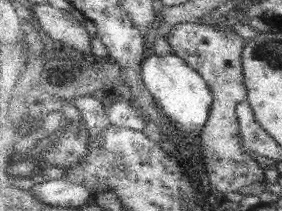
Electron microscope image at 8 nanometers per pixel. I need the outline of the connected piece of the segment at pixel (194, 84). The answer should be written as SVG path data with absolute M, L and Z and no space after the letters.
M149 52L142 63L142 78L163 113L182 131L188 142L197 148L199 135L214 105L214 91L207 85L202 73L191 67L183 56L173 53L157 57Z

